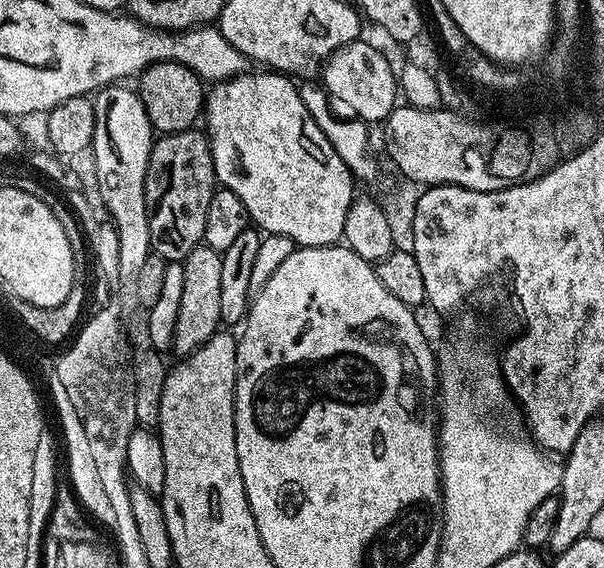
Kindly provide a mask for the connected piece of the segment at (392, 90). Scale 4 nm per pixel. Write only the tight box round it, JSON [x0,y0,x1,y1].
[320,41,400,125]

